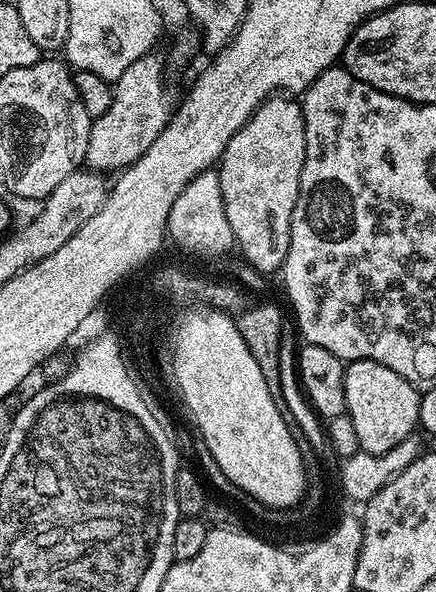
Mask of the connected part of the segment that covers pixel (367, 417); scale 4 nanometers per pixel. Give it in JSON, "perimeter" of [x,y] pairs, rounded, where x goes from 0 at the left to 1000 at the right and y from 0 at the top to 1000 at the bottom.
{"perimeter":[[[821,608],[796,613],[789,620],[789,647],[794,649],[796,699],[812,709],[812,725],[821,730],[821,750],[839,767],[883,767],[894,764],[931,736],[956,725],[963,704],[963,666],[913,628],[894,628],[865,611]]]}

